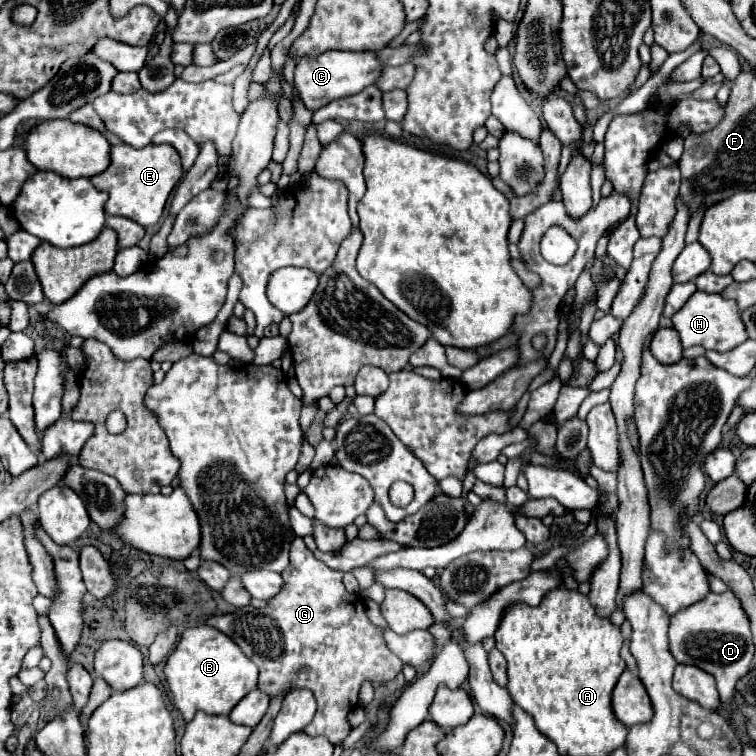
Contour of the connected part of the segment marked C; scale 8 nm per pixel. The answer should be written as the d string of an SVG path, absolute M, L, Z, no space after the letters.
M329 50L329 52L323 52L321 56L303 56L301 60L297 60L293 84L301 100L305 102L305 106L311 110L317 110L335 98L351 96L355 92L361 92L365 86L375 84L381 74L381 68L383 64L375 58L373 52Z

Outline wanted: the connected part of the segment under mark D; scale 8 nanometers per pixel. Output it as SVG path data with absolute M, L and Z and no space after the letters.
M731 590L723 594L709 592L705 600L699 600L697 604L691 604L689 608L683 608L681 612L671 616L667 638L673 658L681 664L693 664L713 674L717 680L721 700L729 704L737 680L741 680L741 676L749 672L753 660L753 640L751 640L749 620L737 596Z

